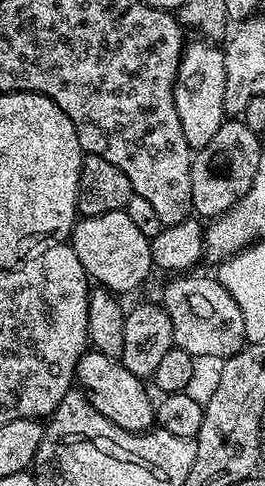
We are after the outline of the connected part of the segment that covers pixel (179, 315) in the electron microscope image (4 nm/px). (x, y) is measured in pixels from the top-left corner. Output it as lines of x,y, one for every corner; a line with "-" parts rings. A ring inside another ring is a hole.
184,274
179,278
169,279
172,281
164,292
164,300
162,299
162,306
174,326
174,345
184,348
197,358
230,357
246,343
246,322
242,322
242,310
238,310
238,302
230,298
226,286
222,286
215,275
192,275
196,274

